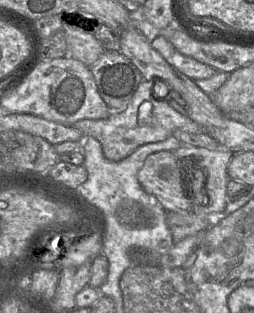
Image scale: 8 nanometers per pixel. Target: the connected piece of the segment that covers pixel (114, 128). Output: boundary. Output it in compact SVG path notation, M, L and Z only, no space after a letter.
M142 80L125 109L112 111L104 119L82 119L70 126L80 130L84 136L96 138L102 145L104 156L110 161L123 160L144 144L164 141L176 130L204 131L186 113L176 111L168 100L157 99L156 90L160 91L160 88L154 80Z

